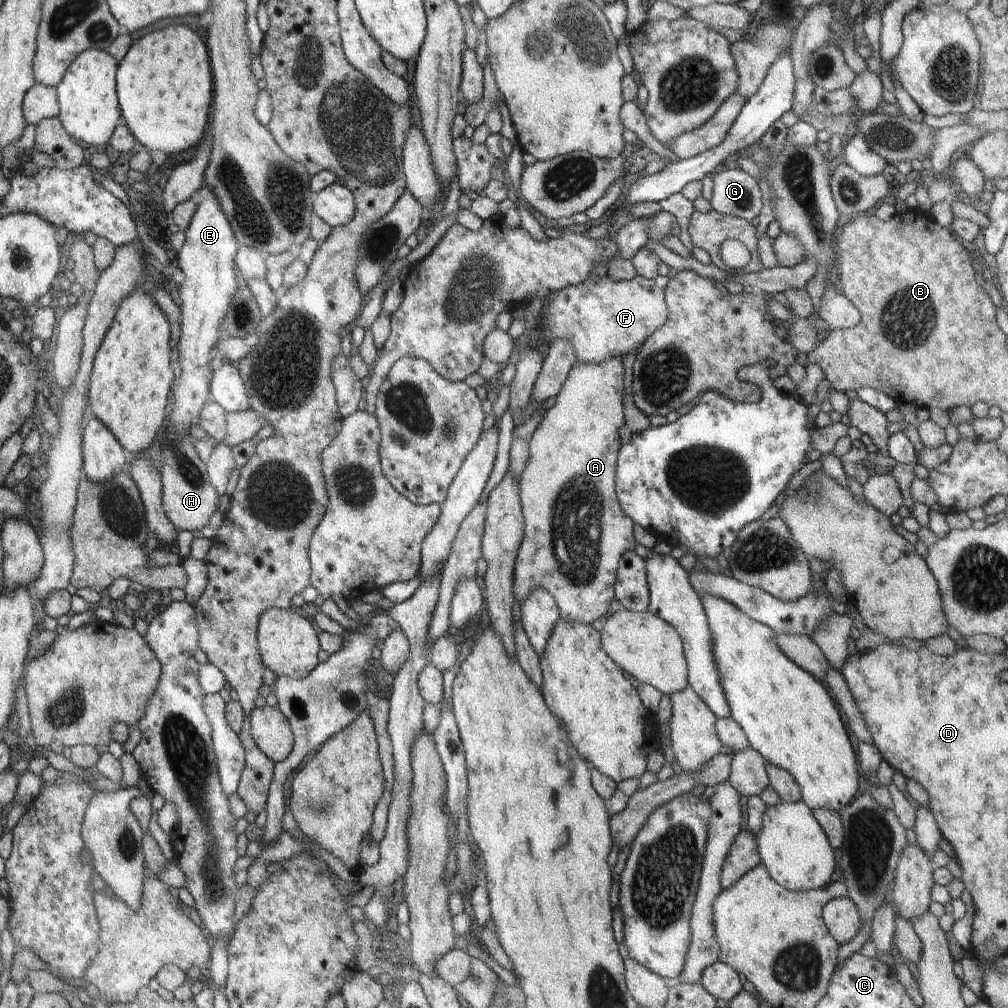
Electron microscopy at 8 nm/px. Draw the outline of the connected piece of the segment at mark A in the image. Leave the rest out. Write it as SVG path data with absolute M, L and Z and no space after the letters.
M610 355L600 362L576 361L572 365L560 392L557 394L556 402L554 402L552 408L546 410L542 422L533 433L529 443L529 459L518 482L519 497L525 525L523 539L515 560L513 593L521 601L531 590L543 588L548 594L552 595L552 598L554 598L559 608L559 616L567 623L570 621L578 621L591 624L594 620L604 616L608 612L610 603L615 598L615 582L617 581L616 573L619 558L626 551L634 551L634 547L636 546L636 540L632 533L635 522L622 510L615 485L616 461L620 447L622 446L619 430L625 424L625 412L623 409L623 400L625 399L623 397L624 367L622 365L622 359L616 355Z

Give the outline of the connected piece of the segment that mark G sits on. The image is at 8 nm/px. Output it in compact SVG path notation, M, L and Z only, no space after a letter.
M738 168L716 170L709 174L713 182L710 206L723 215L752 220L762 210L762 195L755 178Z

